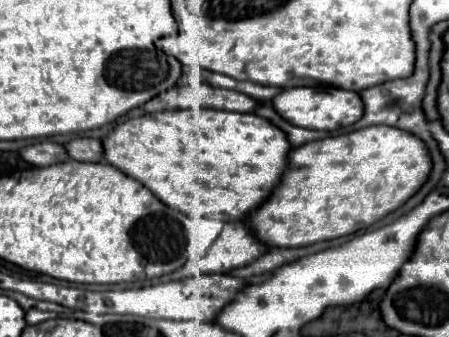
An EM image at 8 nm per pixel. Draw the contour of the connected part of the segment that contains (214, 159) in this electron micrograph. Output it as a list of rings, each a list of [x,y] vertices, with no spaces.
[[[165,109],[143,117],[127,119],[103,139],[103,159],[141,181],[159,201],[189,217],[217,213],[223,221],[243,221],[249,211],[261,205],[277,185],[287,167],[291,145],[283,131],[255,113],[233,113],[217,109]]]

